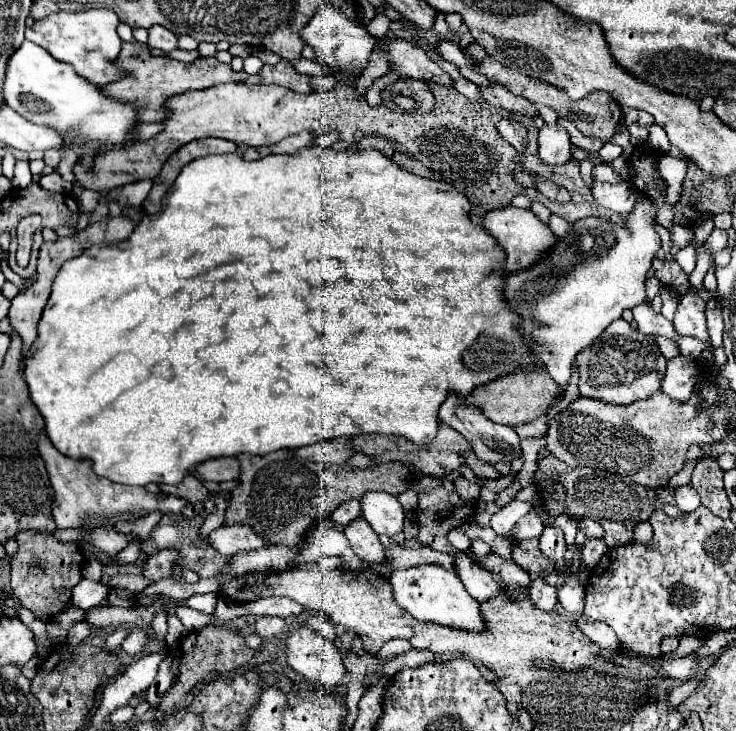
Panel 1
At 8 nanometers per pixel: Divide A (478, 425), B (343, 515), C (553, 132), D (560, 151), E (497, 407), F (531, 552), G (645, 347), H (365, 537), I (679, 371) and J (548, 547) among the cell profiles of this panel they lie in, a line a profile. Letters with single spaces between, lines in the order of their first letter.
A
B
C D
E
F
G
H
I
J

